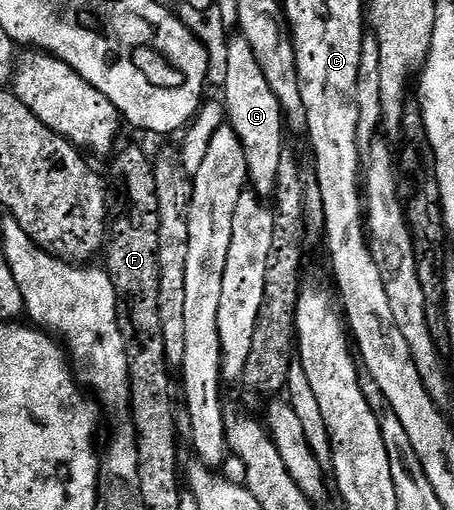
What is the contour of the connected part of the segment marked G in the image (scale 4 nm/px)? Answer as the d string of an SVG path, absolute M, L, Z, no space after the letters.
M235 35L228 43L228 74L227 80L221 88L224 95L223 106L230 127L235 129L236 135L243 145L244 156L247 159L249 180L252 190L260 198L267 199L276 192L279 163L285 154L283 148L283 133L285 134L284 115L278 98L271 92L263 69L255 59L251 45L242 35Z

